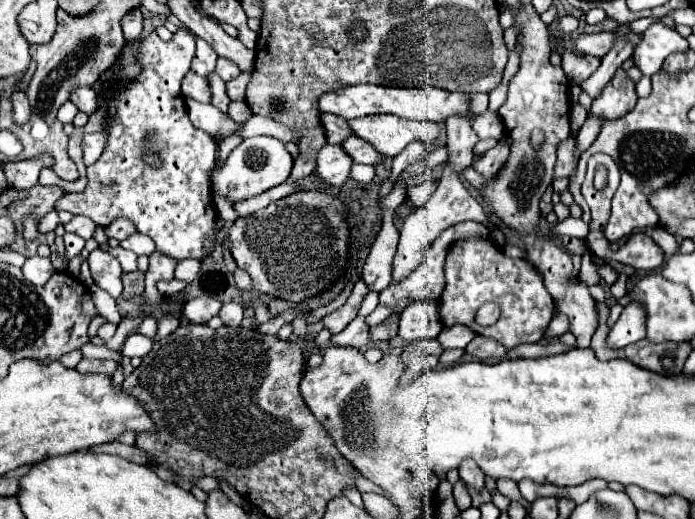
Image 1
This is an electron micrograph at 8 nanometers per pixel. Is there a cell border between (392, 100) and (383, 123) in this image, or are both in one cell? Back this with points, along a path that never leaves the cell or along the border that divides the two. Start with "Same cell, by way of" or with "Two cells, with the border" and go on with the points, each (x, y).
Two cells, with the border (347, 121), (369, 115), (393, 114), (407, 120), (436, 122), (441, 125)

